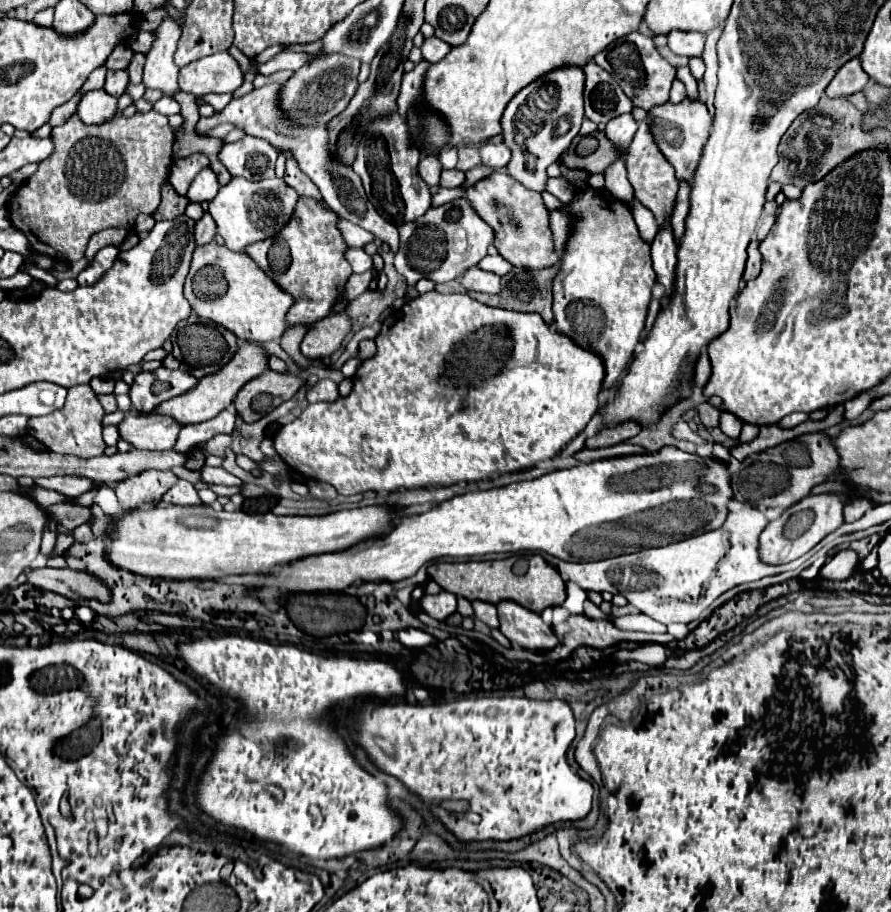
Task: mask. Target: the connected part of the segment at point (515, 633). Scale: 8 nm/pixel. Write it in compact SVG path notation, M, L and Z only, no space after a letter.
M501 601L497 605L497 611L501 633L505 633L507 639L517 643L519 647L545 651L553 649L559 643L551 627L541 619L539 613L533 613L515 601Z

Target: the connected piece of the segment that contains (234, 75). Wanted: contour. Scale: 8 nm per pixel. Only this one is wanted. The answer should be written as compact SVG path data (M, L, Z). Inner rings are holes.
M227 51L197 59L179 71L181 91L195 97L207 93L233 93L241 83L243 71Z

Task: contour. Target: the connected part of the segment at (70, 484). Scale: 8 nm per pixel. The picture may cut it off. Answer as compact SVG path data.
M45 477L45 479L37 479L35 483L47 489L55 489L69 497L79 497L95 487L95 481L89 481L85 477Z

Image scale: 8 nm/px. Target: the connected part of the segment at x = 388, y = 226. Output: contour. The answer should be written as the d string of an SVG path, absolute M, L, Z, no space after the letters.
M273 83L273 85L265 85L261 89L253 89L251 93L247 93L241 99L231 99L223 111L213 113L211 117L201 117L197 121L197 133L203 135L203 133L207 133L209 129L213 129L213 127L217 127L221 123L232 123L237 128L247 129L247 135L257 135L257 137L269 141L275 147L285 145L289 151L295 149L295 157L299 161L301 171L305 171L311 177L311 181L319 187L319 191L323 195L323 201L339 217L343 217L347 221L353 221L355 225L361 225L363 229L371 231L377 239L389 243L391 251L397 251L399 249L399 231L397 231L397 227L393 223L385 221L377 213L373 203L367 199L367 195L363 191L363 185L361 185L361 179L357 177L357 173L351 167L335 163L335 161L329 159L325 127L313 127L313 129L311 127L291 127L289 123L281 121L281 115L277 113L279 89L281 89L281 85Z

